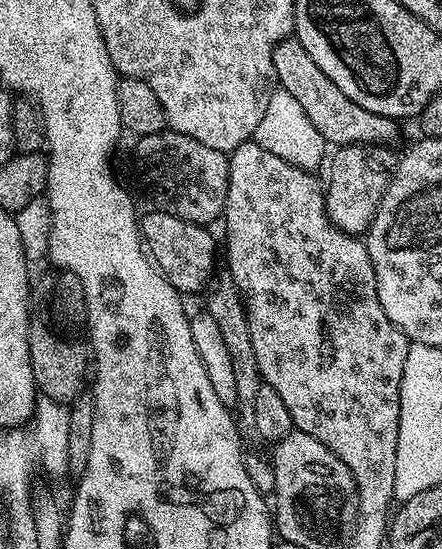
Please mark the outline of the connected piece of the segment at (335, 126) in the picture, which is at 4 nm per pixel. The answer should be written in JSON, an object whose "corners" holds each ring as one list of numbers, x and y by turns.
{"corners":[[294,37,282,39,273,49,273,69,275,70,276,84,282,90,293,93,295,100,301,104,301,109,313,121,317,133,327,139,328,144,348,147,354,143,369,143,372,145,391,145,399,135,400,124,396,120,385,117,381,113,369,113,369,109,357,105,329,77,321,70,321,65,305,53,305,45]]}

